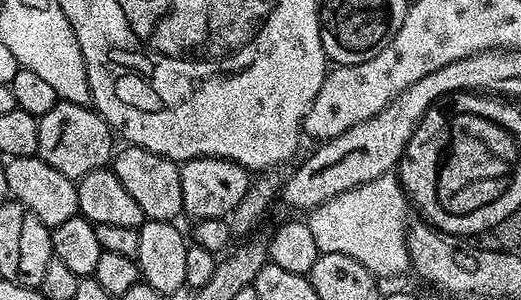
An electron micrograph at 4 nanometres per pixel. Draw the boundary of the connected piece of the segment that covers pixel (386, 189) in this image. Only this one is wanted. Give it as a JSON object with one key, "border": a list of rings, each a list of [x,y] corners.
{"border":[[[391,173],[376,177],[376,181],[368,181],[364,185],[360,185],[356,189],[348,189],[348,193],[340,193],[336,197],[332,197],[332,201],[324,201],[324,205],[315,207],[309,212],[308,222],[312,229],[312,238],[315,239],[319,252],[321,253],[344,253],[348,257],[352,257],[356,261],[360,261],[360,265],[364,265],[364,269],[368,269],[375,277],[383,277],[382,275],[402,275],[405,271],[411,270],[410,257],[408,255],[408,245],[406,244],[406,229],[408,226],[408,218],[406,219],[406,207],[408,208],[408,196],[402,189],[401,183],[398,181],[397,174]]]}

